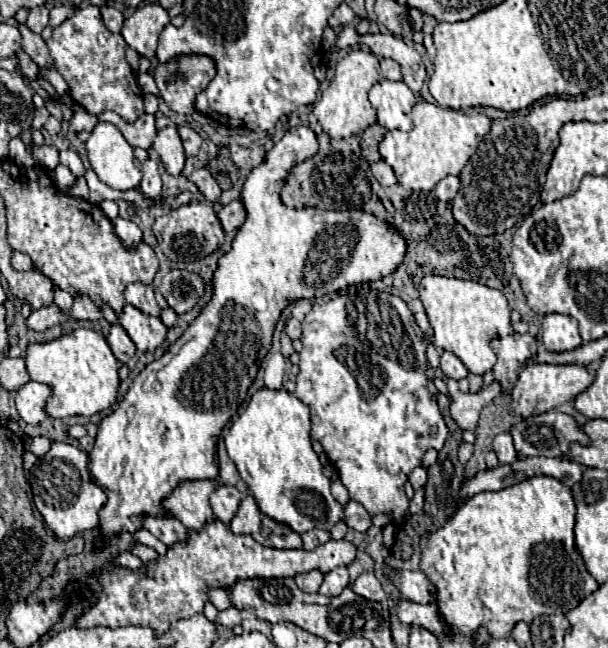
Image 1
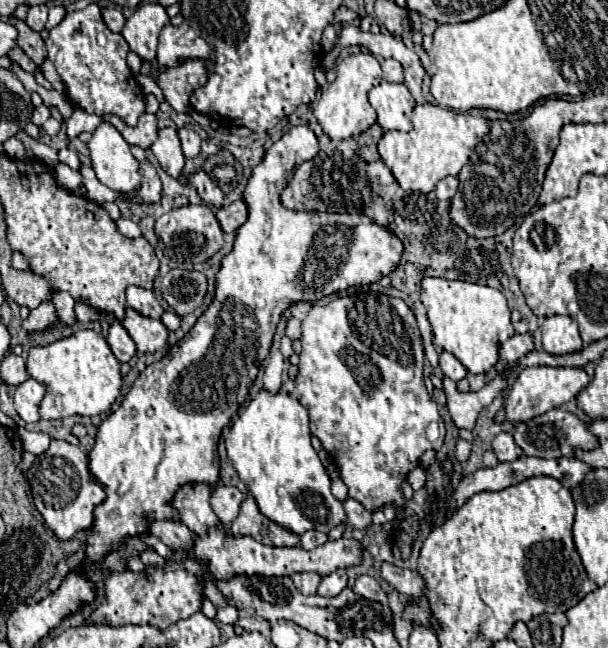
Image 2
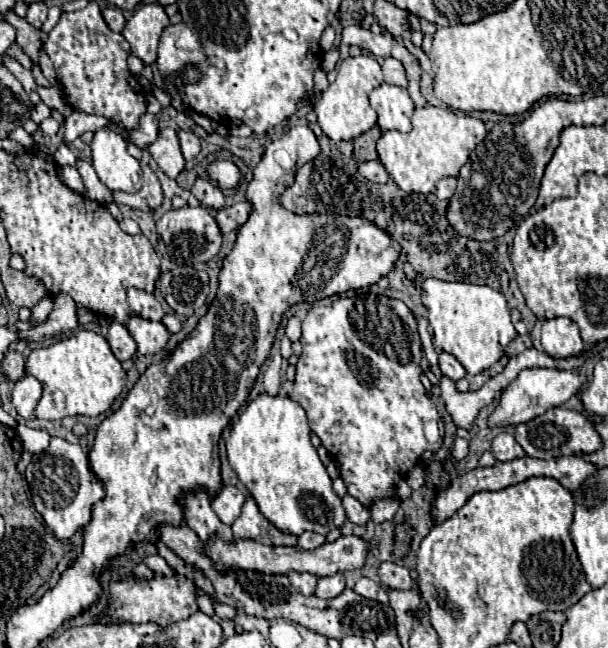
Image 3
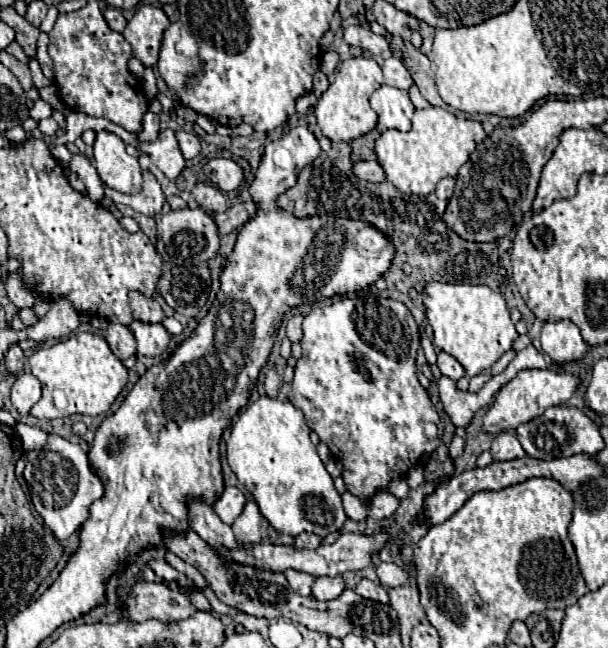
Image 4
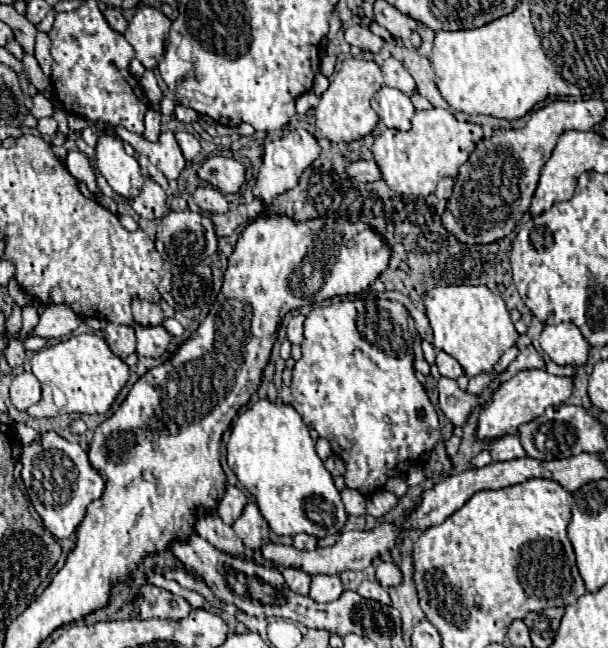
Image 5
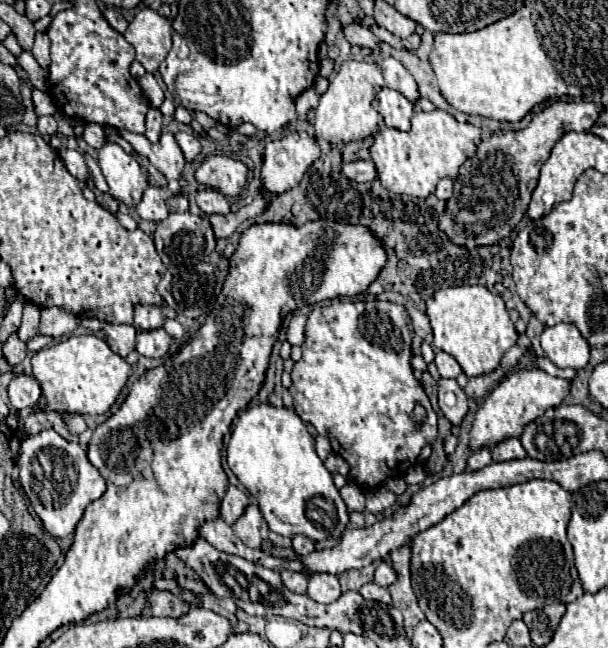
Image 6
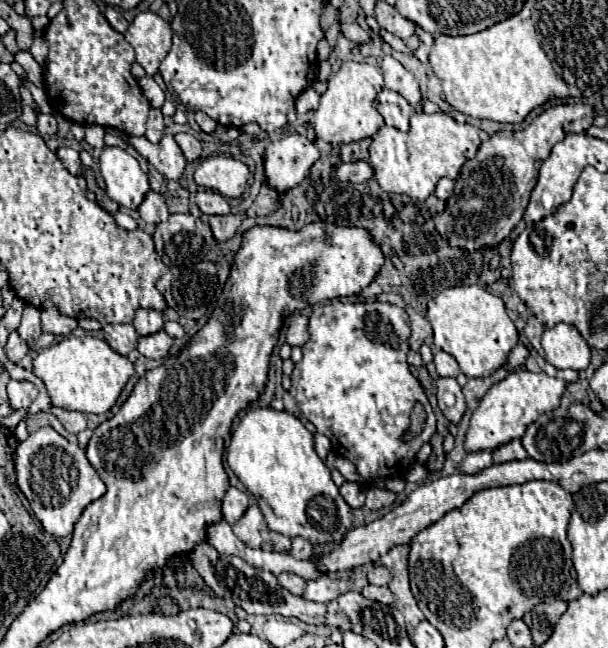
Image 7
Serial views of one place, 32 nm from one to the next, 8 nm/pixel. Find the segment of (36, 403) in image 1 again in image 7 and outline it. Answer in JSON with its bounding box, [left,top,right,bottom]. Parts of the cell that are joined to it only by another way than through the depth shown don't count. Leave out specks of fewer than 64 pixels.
[8,380,38,410]

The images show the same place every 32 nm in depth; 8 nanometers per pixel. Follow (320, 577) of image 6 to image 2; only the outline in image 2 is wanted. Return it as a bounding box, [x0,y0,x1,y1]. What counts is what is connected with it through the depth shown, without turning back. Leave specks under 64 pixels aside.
[318,568,348,596]

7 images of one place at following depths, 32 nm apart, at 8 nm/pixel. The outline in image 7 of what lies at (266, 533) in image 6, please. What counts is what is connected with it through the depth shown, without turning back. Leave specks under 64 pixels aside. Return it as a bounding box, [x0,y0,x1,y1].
[232,504,290,552]

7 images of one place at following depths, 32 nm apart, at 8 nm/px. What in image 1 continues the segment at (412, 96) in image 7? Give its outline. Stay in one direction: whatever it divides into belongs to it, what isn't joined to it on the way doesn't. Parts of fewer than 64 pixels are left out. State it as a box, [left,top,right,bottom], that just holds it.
[380,58,402,80]

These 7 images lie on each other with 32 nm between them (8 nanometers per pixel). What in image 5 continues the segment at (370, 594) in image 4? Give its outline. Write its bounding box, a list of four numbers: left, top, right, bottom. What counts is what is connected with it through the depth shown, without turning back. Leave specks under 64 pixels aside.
[356,580,390,604]

